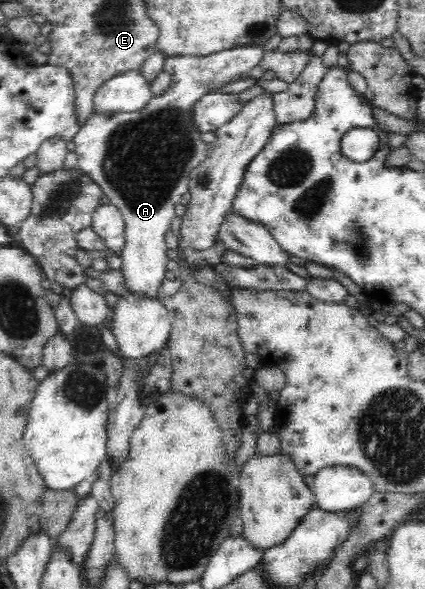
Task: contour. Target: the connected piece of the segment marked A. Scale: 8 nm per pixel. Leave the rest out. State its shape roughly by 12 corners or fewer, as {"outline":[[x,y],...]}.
{"outline":[[260,45],[168,57],[136,112],[96,112],[76,168],[121,212],[123,296],[161,299],[176,204],[208,143],[194,103]]}

